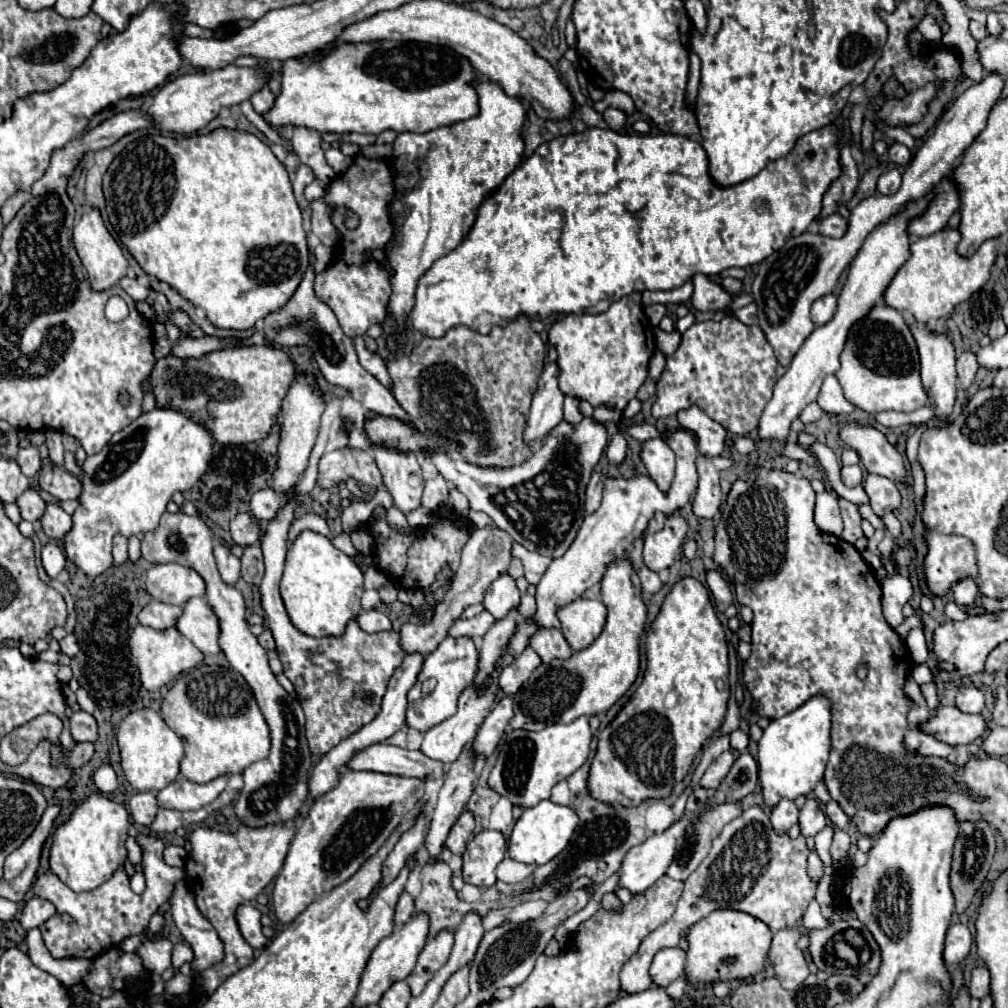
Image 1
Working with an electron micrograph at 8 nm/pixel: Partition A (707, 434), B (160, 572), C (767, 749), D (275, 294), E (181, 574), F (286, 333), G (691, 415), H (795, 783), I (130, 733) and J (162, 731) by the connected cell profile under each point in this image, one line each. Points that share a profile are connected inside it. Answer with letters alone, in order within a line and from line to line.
A G
B E
C H
D
F
I J

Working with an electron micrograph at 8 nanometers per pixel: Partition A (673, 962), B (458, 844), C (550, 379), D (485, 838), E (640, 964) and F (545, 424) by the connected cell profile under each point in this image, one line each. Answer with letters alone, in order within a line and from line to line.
A
B
C F
D
E

